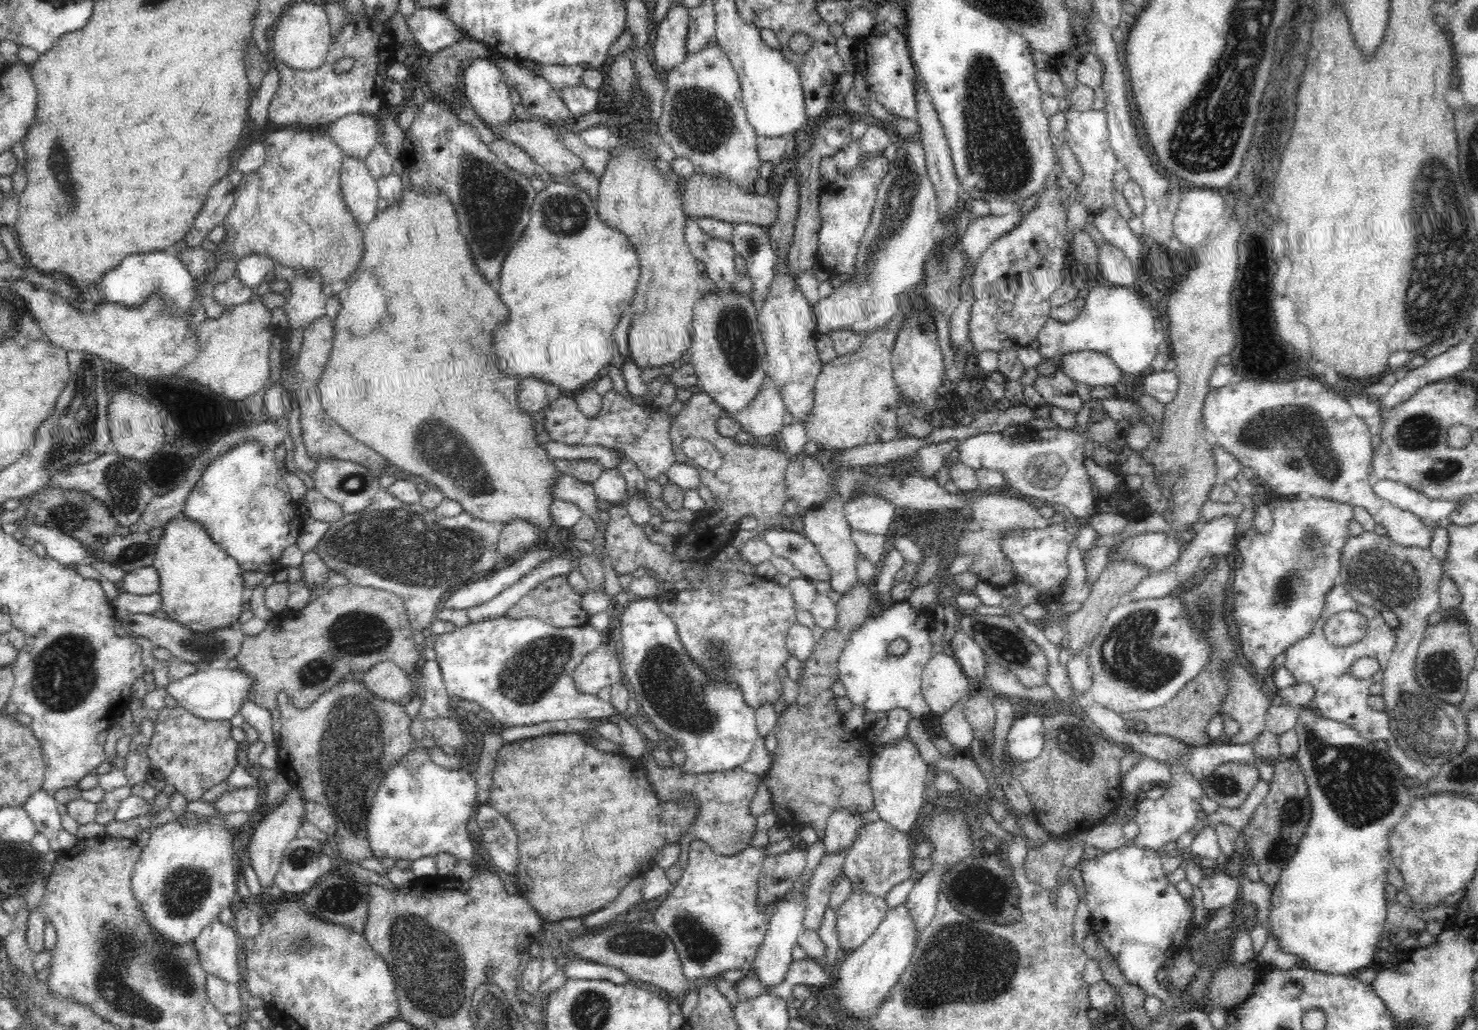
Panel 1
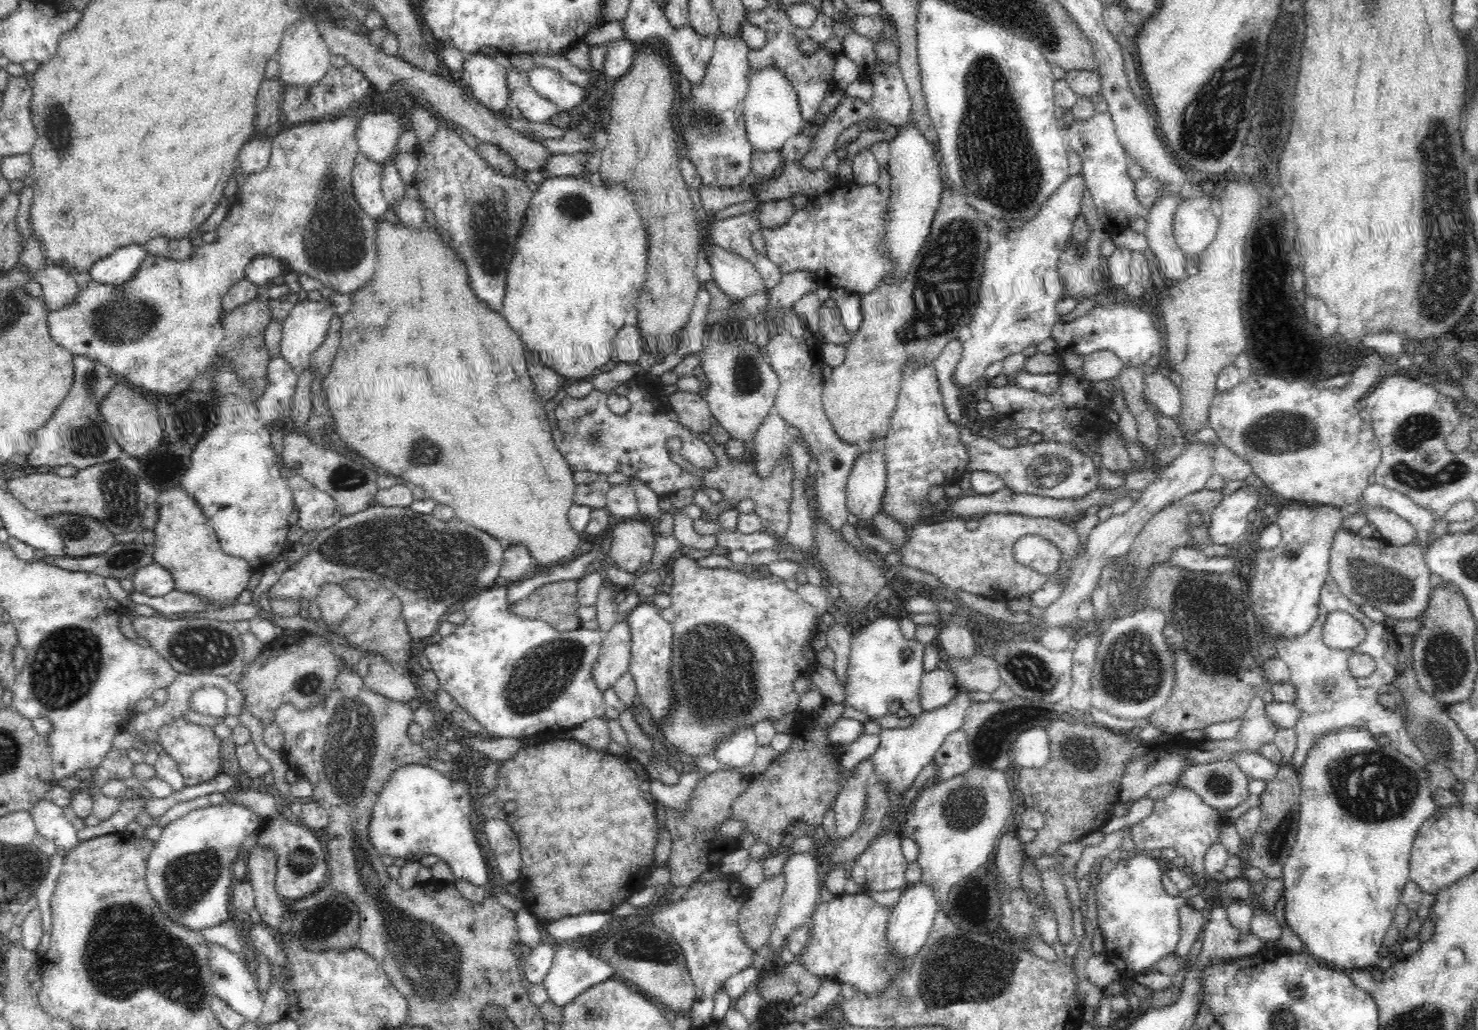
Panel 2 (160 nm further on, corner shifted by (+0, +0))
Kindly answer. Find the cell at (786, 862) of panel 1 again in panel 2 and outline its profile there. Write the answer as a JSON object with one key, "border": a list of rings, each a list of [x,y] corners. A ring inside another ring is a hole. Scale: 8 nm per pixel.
{"border":[[[782,872],[774,878],[764,878],[742,903],[737,925],[752,950],[757,951],[768,943],[784,889],[785,877]]]}

